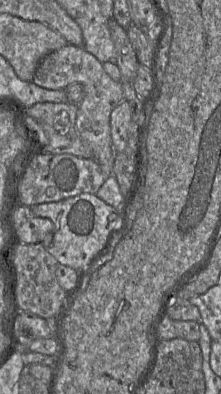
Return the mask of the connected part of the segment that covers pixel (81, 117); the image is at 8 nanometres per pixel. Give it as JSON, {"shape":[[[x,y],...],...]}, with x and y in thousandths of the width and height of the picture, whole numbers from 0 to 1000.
{"shape":[[[303,112],[208,140],[176,160],[145,208],[226,228],[294,228],[330,211],[380,218],[380,246],[348,266],[344,330],[367,355],[407,376],[421,404],[462,434],[502,444],[525,383],[498,332],[498,289],[561,254],[548,208],[511,203],[466,175],[462,160],[376,119]]]}

